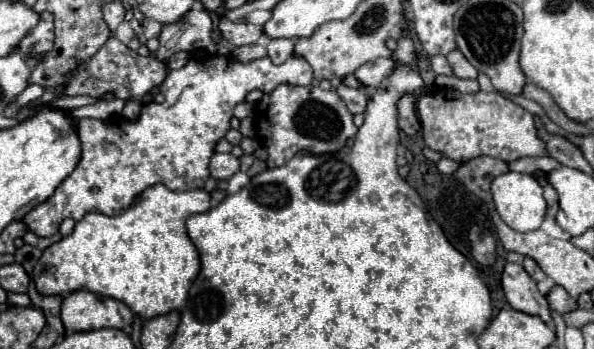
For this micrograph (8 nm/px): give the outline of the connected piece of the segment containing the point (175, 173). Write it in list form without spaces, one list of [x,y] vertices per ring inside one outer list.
[[[293,54],[285,64],[275,66],[269,58],[259,58],[253,62],[237,62],[229,56],[207,56],[207,58],[191,58],[187,66],[179,70],[171,70],[163,84],[159,86],[161,94],[165,96],[163,102],[151,102],[145,104],[141,110],[141,116],[137,122],[129,122],[125,118],[121,120],[95,120],[95,118],[79,118],[75,122],[75,130],[81,142],[81,158],[79,164],[75,166],[73,174],[69,174],[55,190],[55,194],[47,200],[41,202],[35,210],[31,210],[25,218],[23,224],[35,234],[35,236],[53,236],[59,232],[59,224],[65,218],[81,220],[89,212],[103,212],[107,216],[121,214],[125,212],[135,198],[155,186],[155,184],[165,184],[171,190],[197,190],[203,188],[205,180],[209,178],[209,160],[215,154],[215,144],[227,134],[231,128],[229,122],[233,118],[233,108],[245,100],[245,94],[251,90],[261,90],[261,92],[273,92],[279,84],[293,84],[293,86],[309,86],[313,80],[313,70]]]

